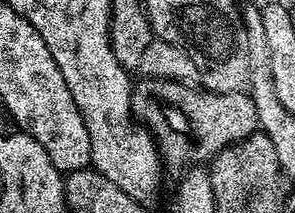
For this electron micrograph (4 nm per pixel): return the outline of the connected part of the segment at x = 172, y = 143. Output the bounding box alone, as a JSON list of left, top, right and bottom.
[131,77,259,168]

